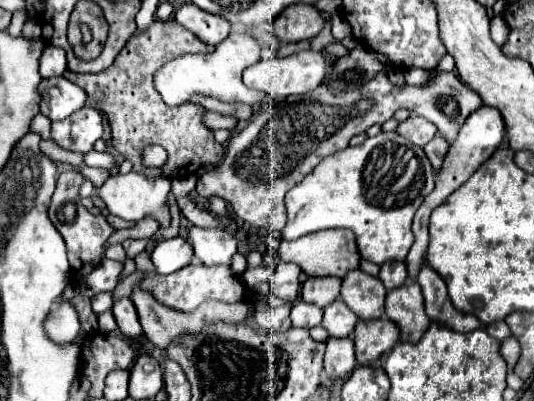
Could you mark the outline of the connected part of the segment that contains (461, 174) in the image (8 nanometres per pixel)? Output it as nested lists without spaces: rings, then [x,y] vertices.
[[[481,106],[479,110],[475,110],[465,126],[459,130],[459,136],[457,136],[457,142],[453,142],[453,146],[449,146],[449,152],[447,152],[447,158],[443,162],[443,168],[441,172],[437,172],[435,176],[435,190],[423,200],[423,204],[419,206],[415,218],[413,218],[413,236],[415,236],[415,242],[405,258],[405,266],[407,266],[407,272],[409,272],[409,278],[411,280],[417,280],[417,274],[419,270],[423,268],[425,264],[425,254],[427,254],[427,244],[429,244],[429,234],[427,234],[427,224],[429,224],[429,214],[433,212],[433,208],[437,208],[439,204],[443,204],[447,200],[447,196],[451,192],[455,192],[481,164],[485,164],[493,152],[499,148],[499,144],[503,142],[505,138],[505,122],[503,122],[503,116],[499,114],[497,108],[489,108],[489,106]]]

